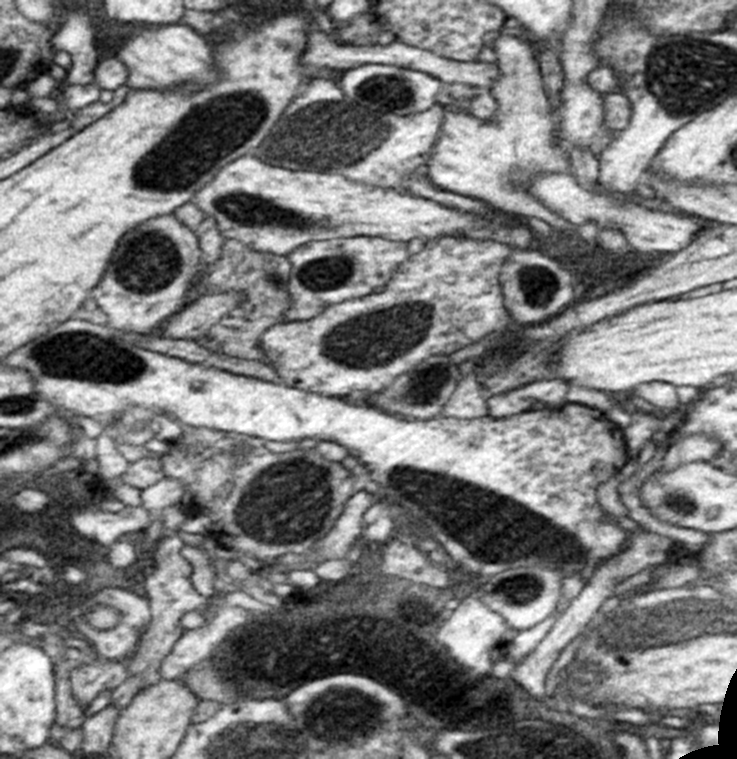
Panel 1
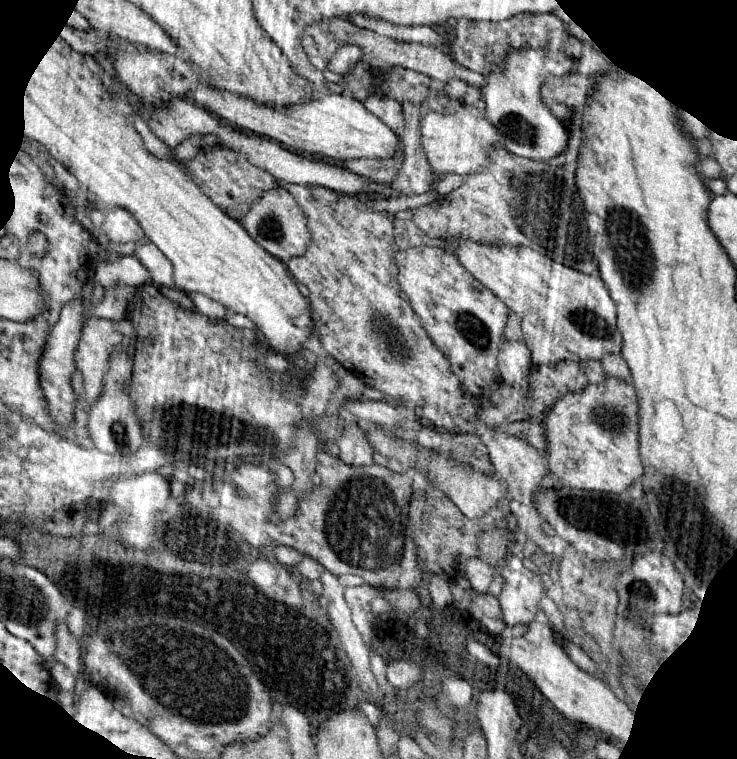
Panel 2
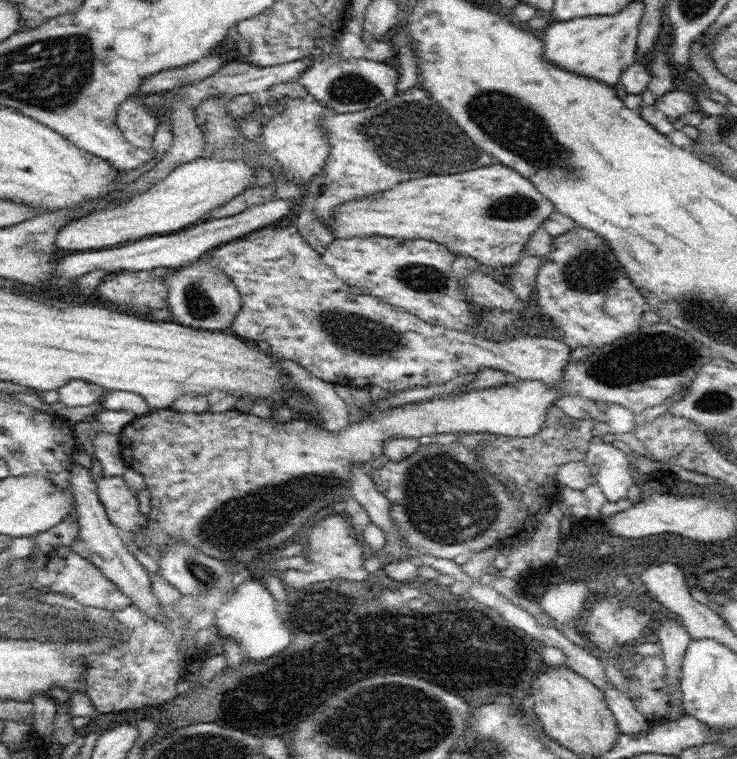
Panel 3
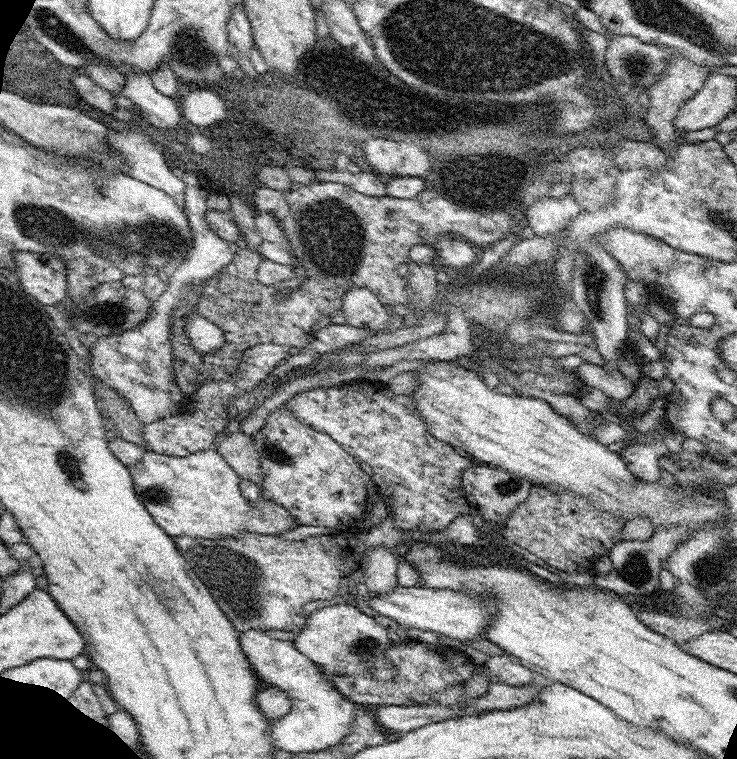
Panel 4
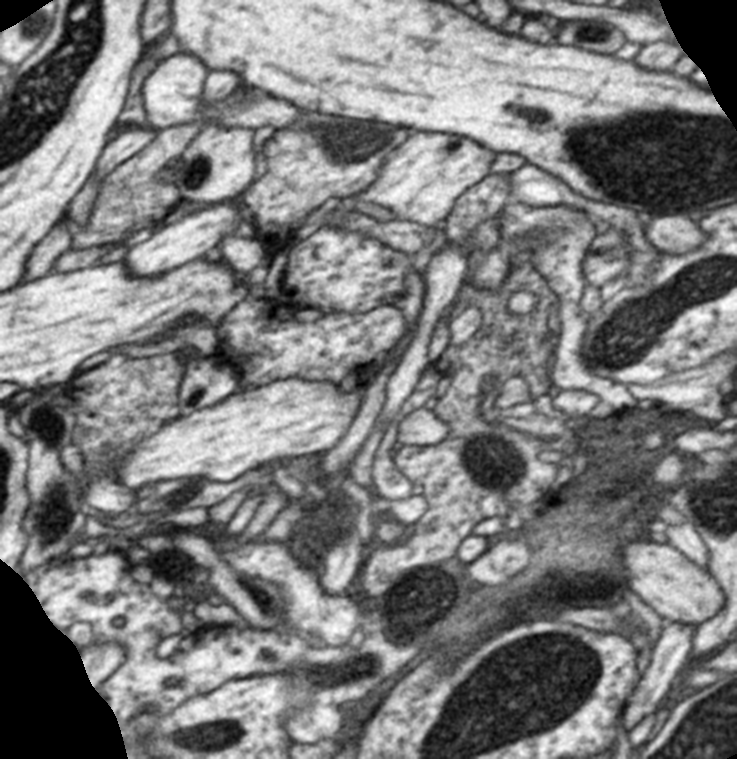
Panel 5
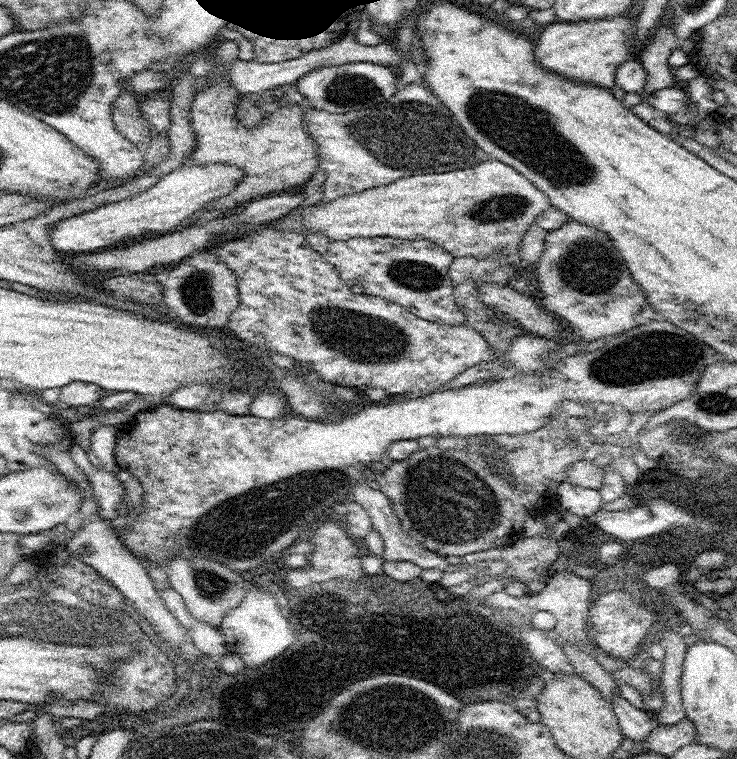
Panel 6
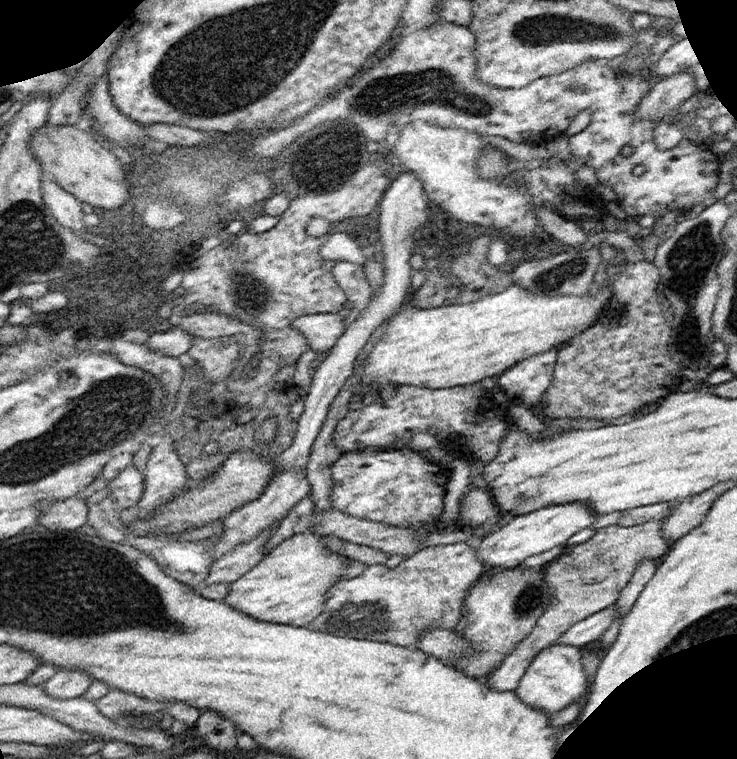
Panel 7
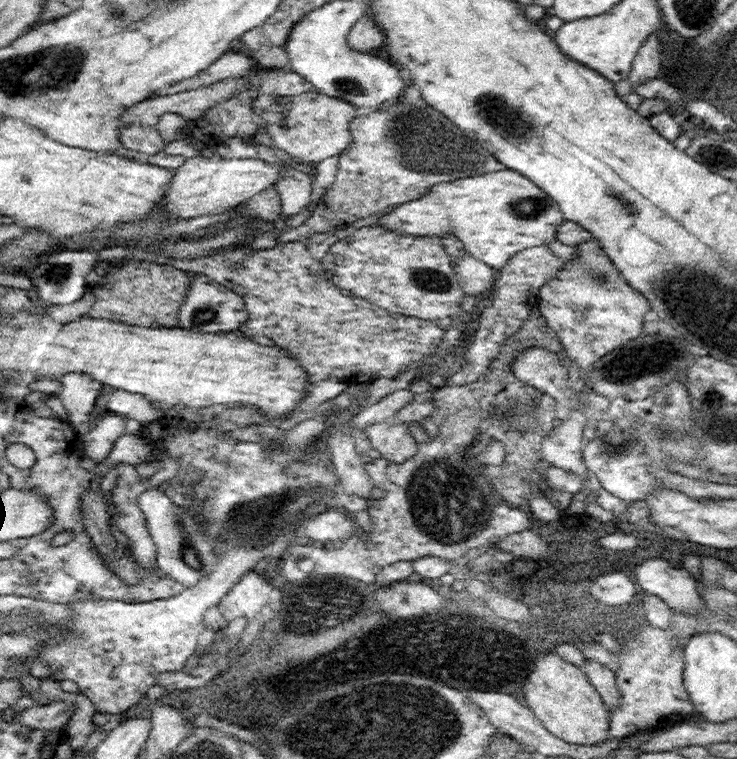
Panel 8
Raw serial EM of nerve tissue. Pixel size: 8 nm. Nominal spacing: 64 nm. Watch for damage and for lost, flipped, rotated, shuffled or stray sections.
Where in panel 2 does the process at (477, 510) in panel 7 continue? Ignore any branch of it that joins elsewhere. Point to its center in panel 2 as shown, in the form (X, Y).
(415, 178)

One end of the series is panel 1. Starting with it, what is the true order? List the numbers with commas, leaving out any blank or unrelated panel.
1, 6, 3, 2, 8, 4, 5, 7

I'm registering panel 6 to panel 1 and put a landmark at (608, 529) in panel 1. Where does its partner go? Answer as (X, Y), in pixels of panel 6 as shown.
(128, 529)

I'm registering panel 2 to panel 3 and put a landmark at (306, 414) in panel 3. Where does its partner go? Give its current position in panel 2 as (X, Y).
(298, 373)

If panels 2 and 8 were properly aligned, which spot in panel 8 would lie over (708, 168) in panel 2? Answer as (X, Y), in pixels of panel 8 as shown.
(529, 13)

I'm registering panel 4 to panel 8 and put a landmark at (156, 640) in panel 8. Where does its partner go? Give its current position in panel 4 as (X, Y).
(650, 195)

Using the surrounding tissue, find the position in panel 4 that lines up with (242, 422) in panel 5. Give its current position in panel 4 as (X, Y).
(490, 433)

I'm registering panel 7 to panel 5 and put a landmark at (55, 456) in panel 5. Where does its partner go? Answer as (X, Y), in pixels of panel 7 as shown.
(685, 318)

